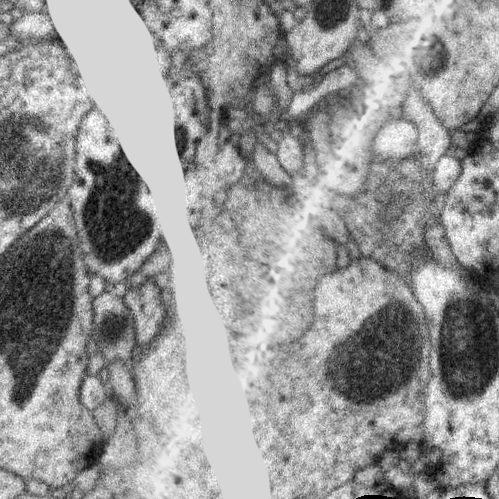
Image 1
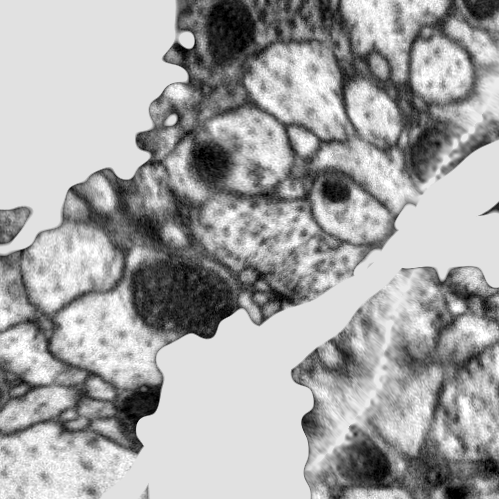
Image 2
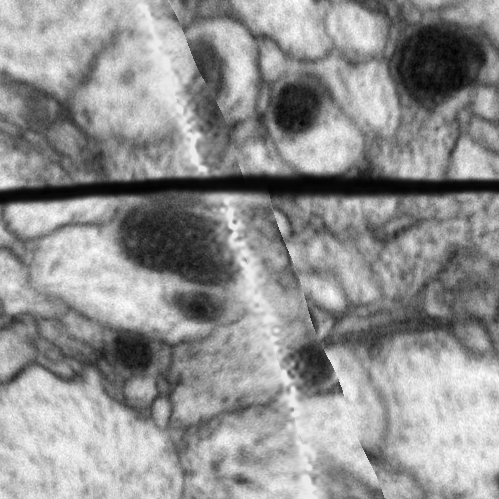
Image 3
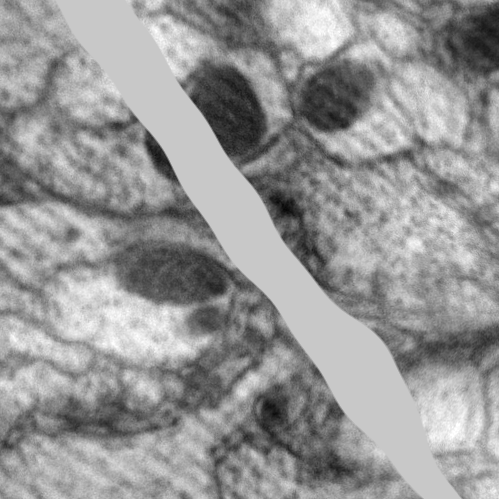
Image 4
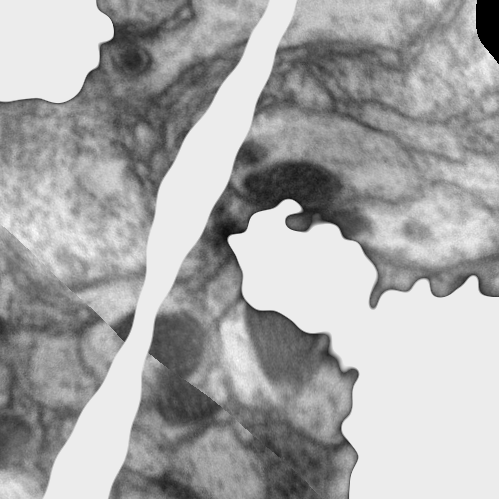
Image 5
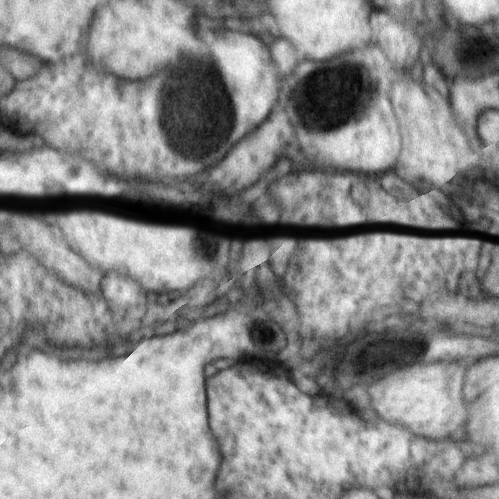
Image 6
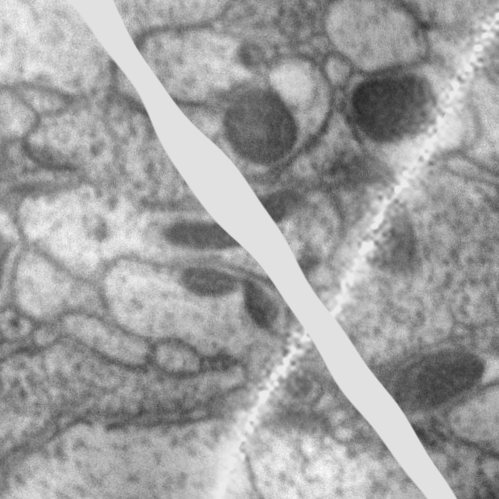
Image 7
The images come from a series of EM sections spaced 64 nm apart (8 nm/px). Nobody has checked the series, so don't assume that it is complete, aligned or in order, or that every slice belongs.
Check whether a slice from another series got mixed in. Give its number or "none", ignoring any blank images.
1

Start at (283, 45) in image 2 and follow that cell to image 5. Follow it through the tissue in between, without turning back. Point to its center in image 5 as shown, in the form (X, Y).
(220, 467)

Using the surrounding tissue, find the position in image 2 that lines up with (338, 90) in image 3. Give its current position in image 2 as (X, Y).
(372, 174)

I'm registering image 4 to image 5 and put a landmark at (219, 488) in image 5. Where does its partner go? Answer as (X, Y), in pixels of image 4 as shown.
(322, 0)

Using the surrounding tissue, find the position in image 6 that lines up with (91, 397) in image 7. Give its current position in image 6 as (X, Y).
(51, 324)

